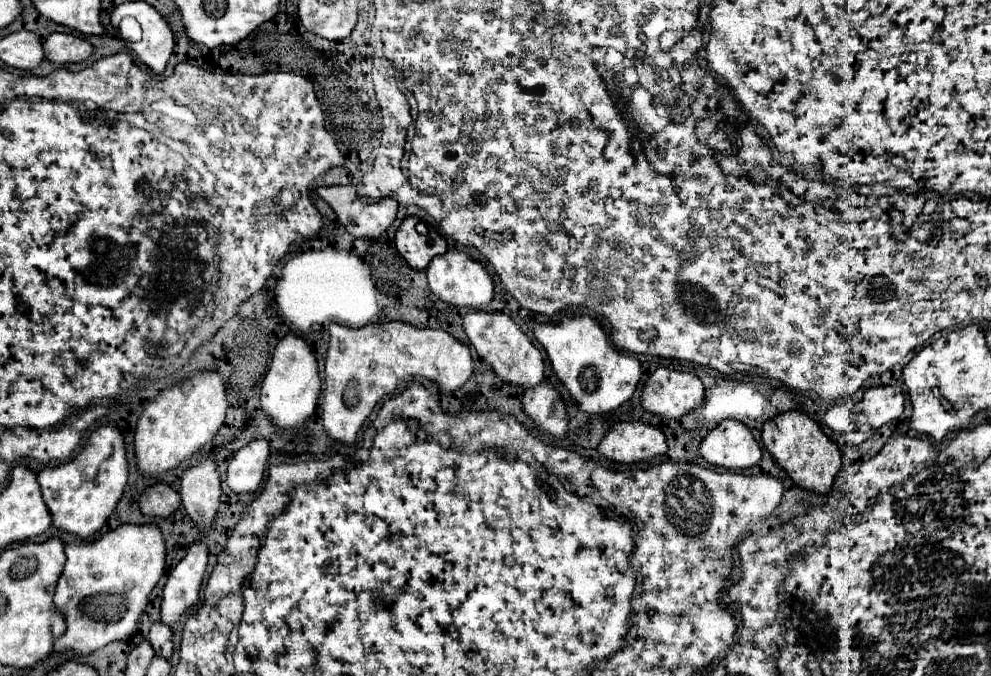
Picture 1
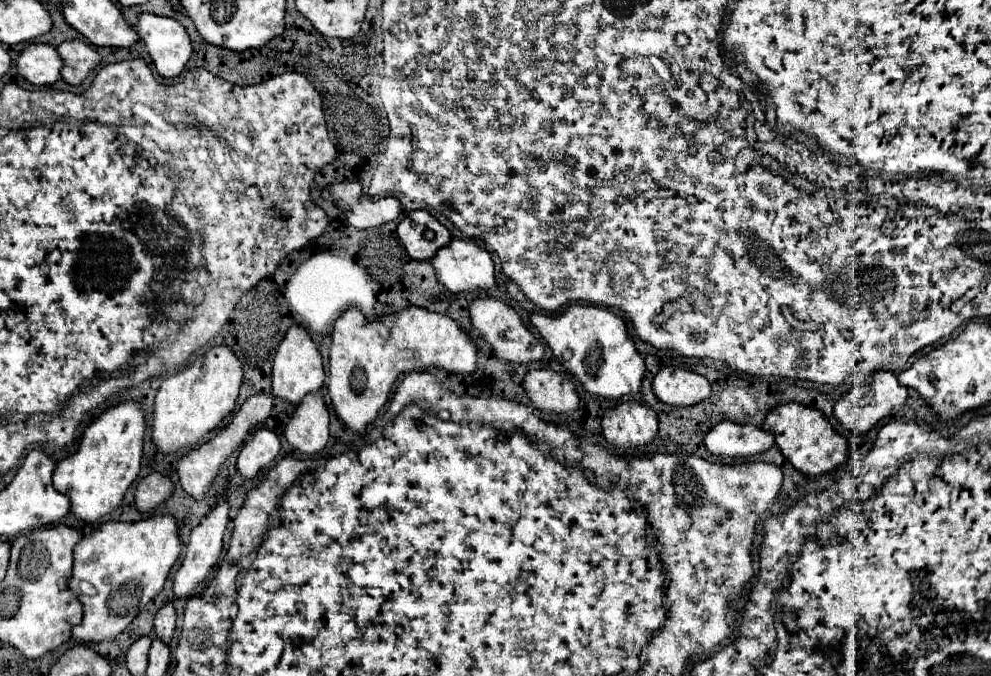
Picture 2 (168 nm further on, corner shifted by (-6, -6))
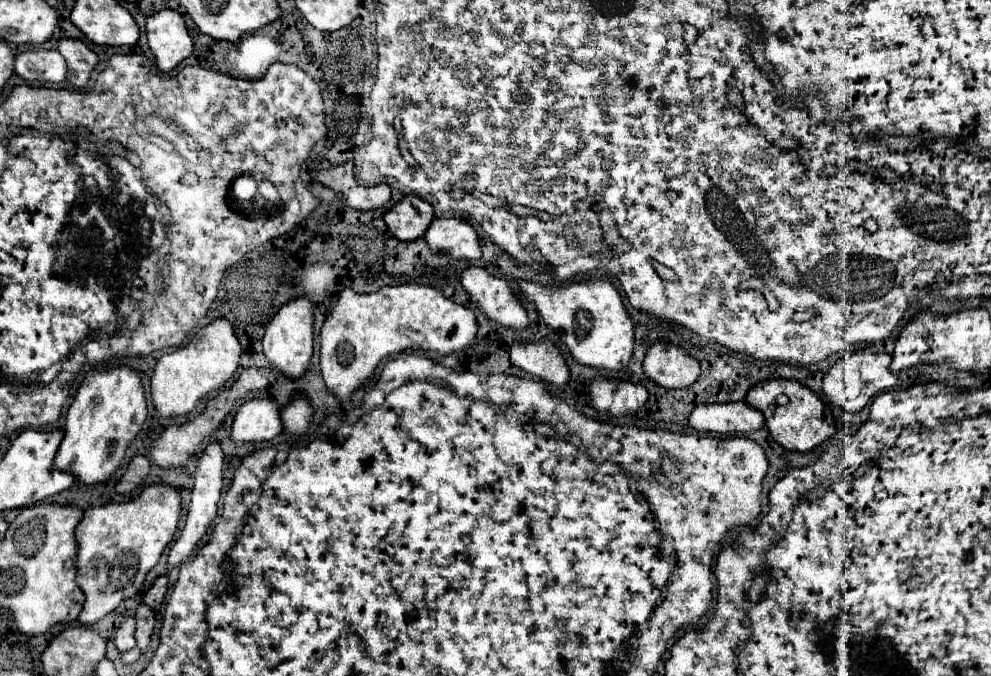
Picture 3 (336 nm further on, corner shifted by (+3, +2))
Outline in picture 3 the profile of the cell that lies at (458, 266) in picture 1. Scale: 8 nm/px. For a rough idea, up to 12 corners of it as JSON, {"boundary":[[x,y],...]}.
{"boundary":[[434,219],[424,235],[434,253],[480,261],[468,221]]}

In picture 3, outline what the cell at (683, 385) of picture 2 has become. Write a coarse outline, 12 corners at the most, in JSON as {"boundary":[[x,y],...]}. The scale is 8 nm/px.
{"boundary":[[656,343],[644,373],[664,389],[698,379],[700,363],[680,347]]}

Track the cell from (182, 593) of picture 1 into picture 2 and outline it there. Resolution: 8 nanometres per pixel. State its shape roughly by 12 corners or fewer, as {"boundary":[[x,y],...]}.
{"boundary":[[223,493],[191,531],[175,573],[177,597],[191,597],[215,567],[229,503]]}

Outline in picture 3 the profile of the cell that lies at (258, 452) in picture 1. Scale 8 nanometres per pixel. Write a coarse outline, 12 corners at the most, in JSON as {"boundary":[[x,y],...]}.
{"boundary":[[246,401],[234,417],[234,443],[264,443],[282,431],[278,405]]}

